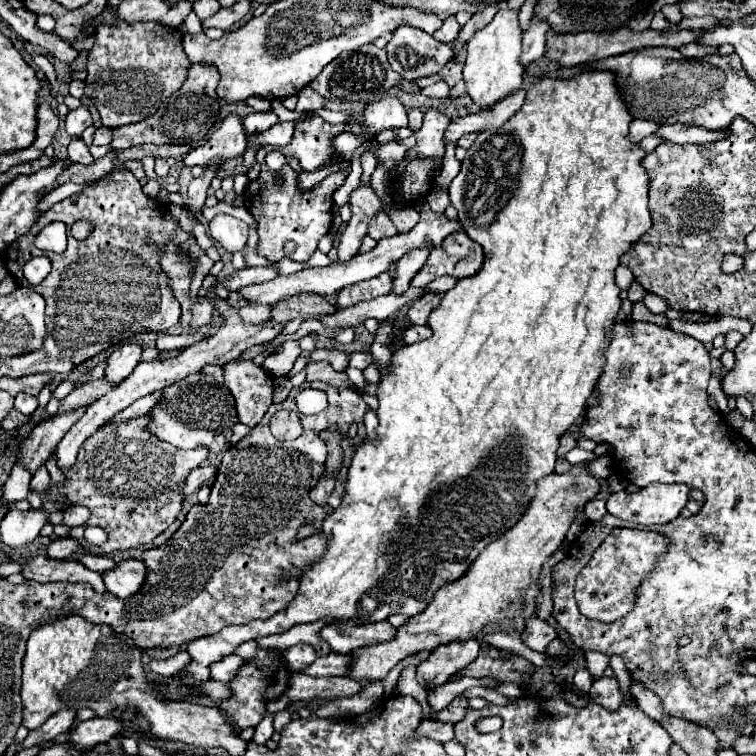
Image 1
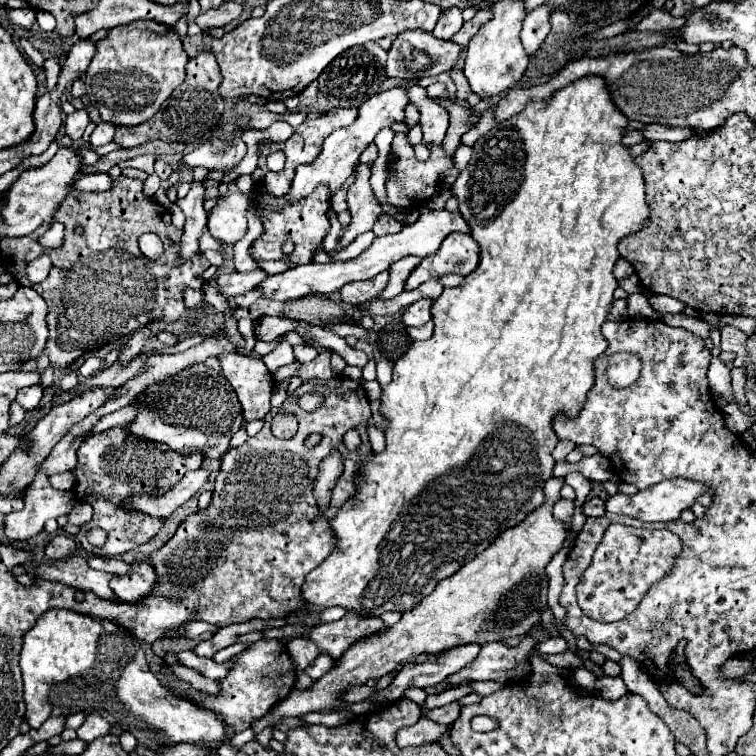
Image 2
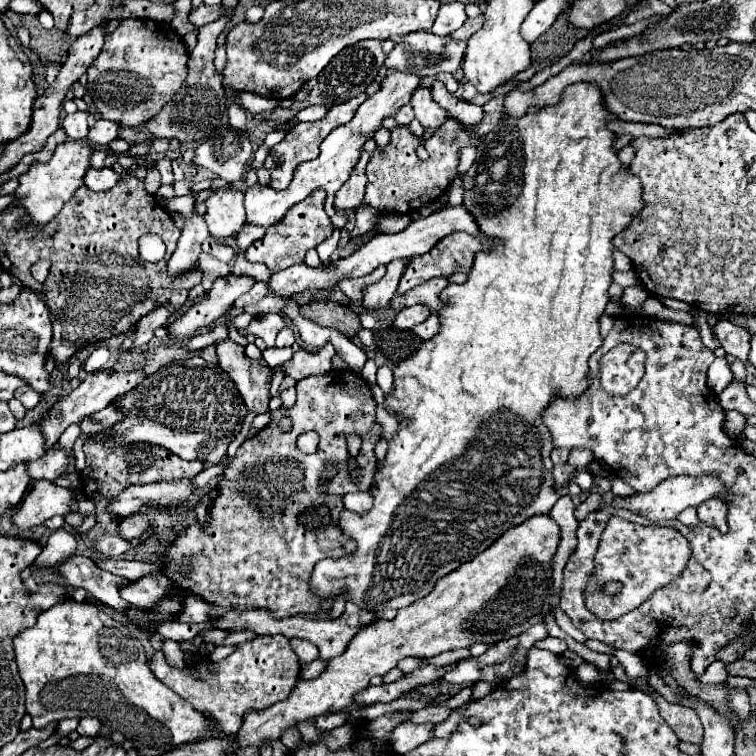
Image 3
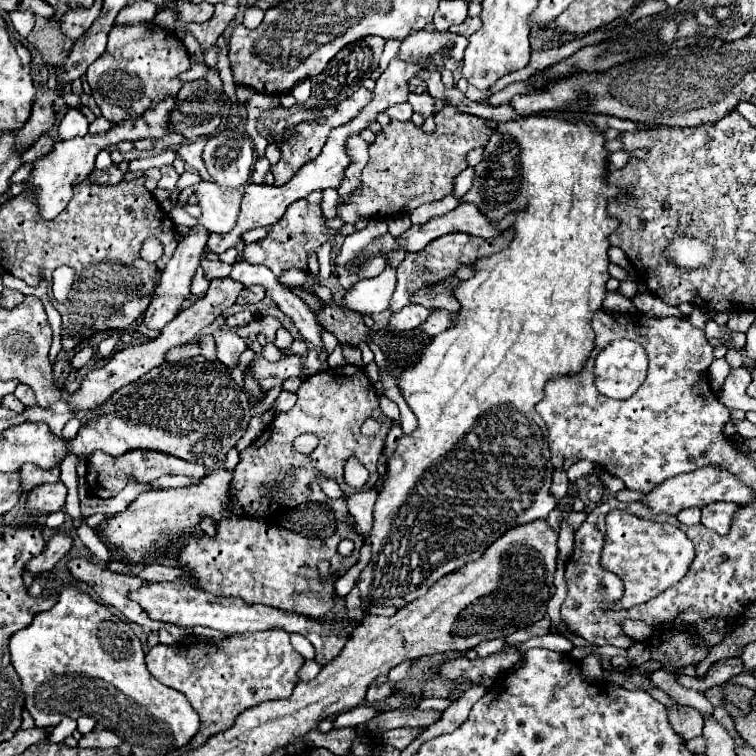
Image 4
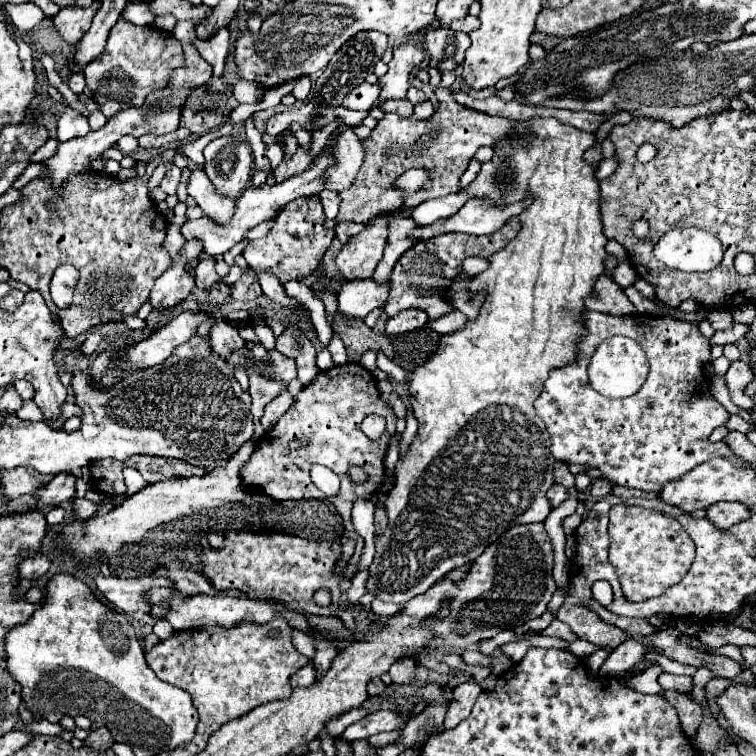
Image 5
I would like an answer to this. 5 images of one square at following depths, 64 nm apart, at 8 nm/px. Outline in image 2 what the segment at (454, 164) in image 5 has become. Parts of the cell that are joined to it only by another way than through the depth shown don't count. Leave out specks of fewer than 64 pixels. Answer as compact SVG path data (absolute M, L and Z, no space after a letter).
M396 134L394 142L392 142L392 150L396 152L396 160L394 164L390 164L390 174L386 180L386 190L388 190L388 202L396 208L404 208L404 210L414 210L418 208L418 204L426 204L436 192L438 192L438 182L444 176L444 172L448 168L452 168L452 158L446 156L442 146L432 146L430 148L430 156L426 162L418 162L414 156L414 148L408 142L406 134Z

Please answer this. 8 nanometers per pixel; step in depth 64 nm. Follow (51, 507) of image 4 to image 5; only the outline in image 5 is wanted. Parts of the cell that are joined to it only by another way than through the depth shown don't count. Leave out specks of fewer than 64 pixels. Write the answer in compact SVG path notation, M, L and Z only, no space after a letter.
M58 474L50 484L36 490L34 496L38 498L38 502L42 502L46 506L60 506L60 504L64 504L68 498L72 498L76 494L74 482L76 482L74 476Z

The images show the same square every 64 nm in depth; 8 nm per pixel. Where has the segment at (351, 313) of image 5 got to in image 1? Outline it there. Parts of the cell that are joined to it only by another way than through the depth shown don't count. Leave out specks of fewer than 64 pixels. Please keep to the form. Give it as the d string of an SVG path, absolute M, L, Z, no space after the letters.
M420 248L420 250L412 250L406 252L400 260L398 260L398 276L394 280L394 294L404 294L412 282L412 278L420 272L420 268L424 266L426 258L430 254L430 248Z

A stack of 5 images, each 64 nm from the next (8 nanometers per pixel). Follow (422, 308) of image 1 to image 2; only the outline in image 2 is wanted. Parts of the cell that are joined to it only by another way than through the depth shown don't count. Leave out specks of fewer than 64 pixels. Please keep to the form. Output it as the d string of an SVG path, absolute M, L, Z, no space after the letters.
M428 298L410 304L406 308L406 312L402 314L402 322L406 326L422 326L422 324L426 324L430 320L430 306L432 304L434 304L434 300L428 300Z

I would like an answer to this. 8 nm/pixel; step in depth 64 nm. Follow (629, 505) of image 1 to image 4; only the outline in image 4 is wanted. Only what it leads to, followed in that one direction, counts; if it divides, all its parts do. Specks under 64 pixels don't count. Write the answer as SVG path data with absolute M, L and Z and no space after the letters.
M706 466L700 468L696 472L688 472L688 474L680 474L674 478L664 480L664 484L656 486L652 492L648 492L640 502L648 508L654 510L654 514L672 514L676 516L680 510L684 508L702 508L710 502L718 502L718 500L726 500L726 502L734 502L734 504L748 504L754 498L752 490L748 486L744 486L740 480L736 480L730 472L720 470L716 466Z

